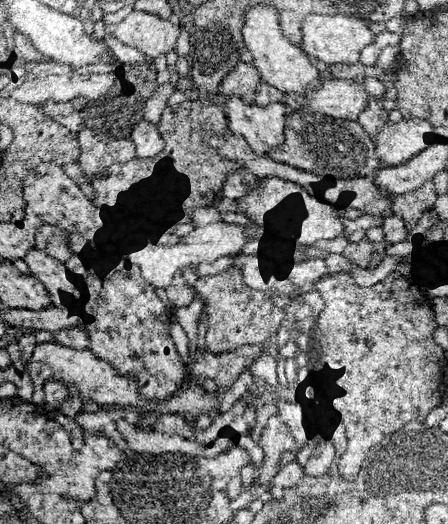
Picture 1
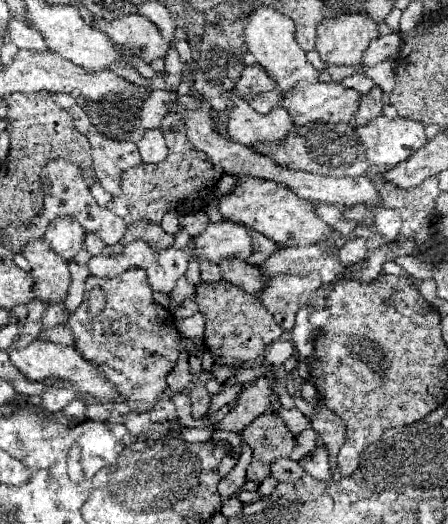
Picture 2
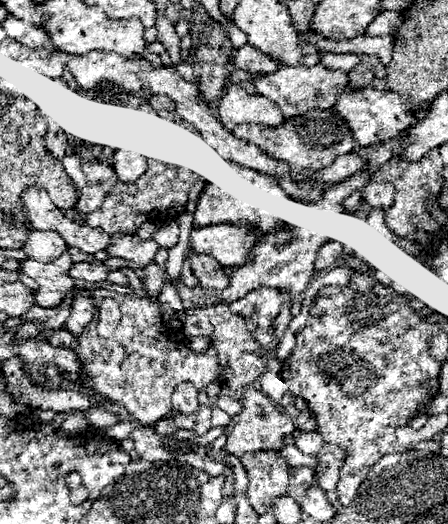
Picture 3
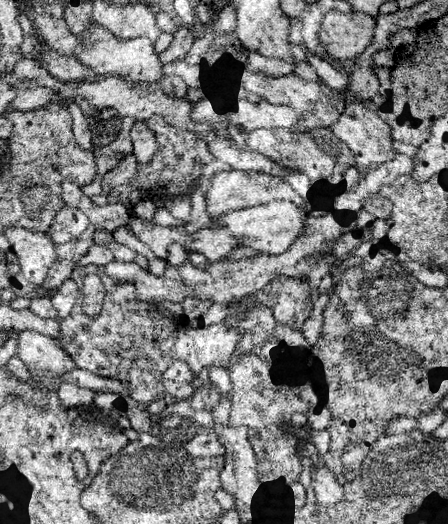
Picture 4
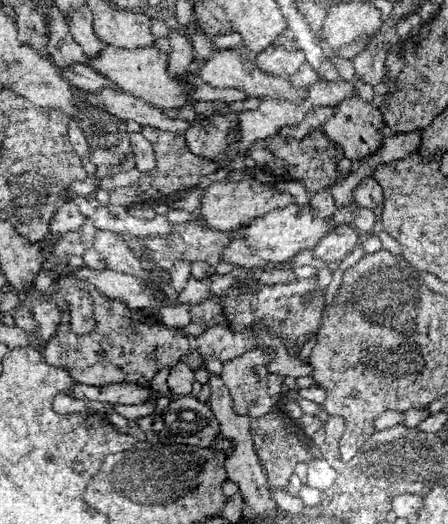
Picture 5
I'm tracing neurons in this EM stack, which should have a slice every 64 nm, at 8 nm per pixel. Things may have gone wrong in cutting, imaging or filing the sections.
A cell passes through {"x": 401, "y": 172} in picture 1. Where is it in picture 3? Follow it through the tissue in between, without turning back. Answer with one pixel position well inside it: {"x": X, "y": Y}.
{"x": 442, "y": 125}

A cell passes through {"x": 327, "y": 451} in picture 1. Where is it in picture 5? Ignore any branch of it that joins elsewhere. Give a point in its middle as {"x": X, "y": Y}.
{"x": 321, "y": 475}

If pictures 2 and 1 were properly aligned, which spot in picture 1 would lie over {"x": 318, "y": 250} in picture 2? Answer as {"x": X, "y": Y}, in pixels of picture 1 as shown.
{"x": 321, "y": 246}

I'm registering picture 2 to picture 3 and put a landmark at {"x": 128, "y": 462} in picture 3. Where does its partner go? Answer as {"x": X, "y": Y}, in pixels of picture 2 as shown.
{"x": 123, "y": 443}

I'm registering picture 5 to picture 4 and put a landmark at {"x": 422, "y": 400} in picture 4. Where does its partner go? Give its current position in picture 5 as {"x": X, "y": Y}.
{"x": 420, "y": 399}

